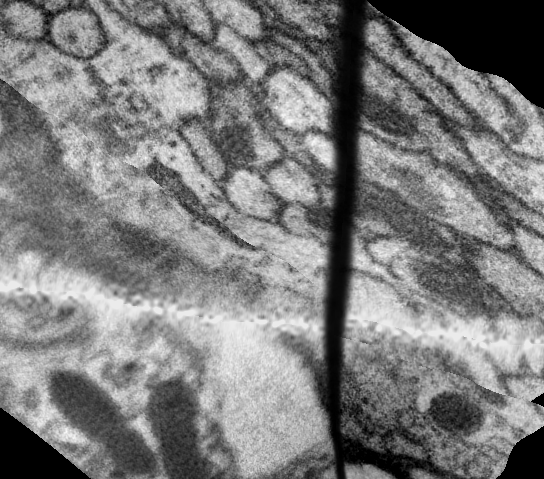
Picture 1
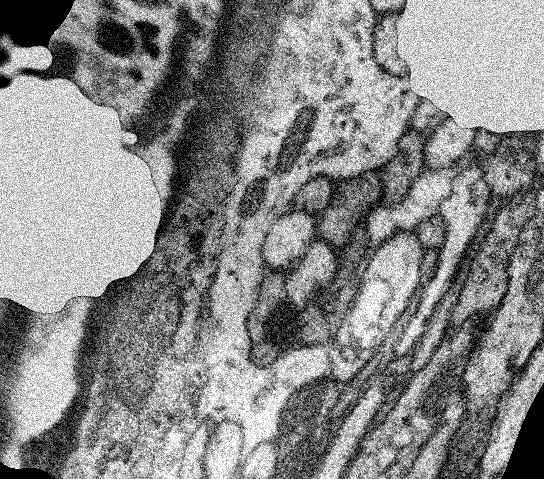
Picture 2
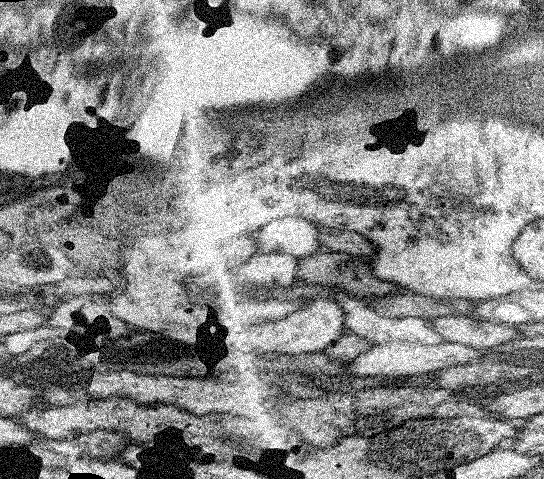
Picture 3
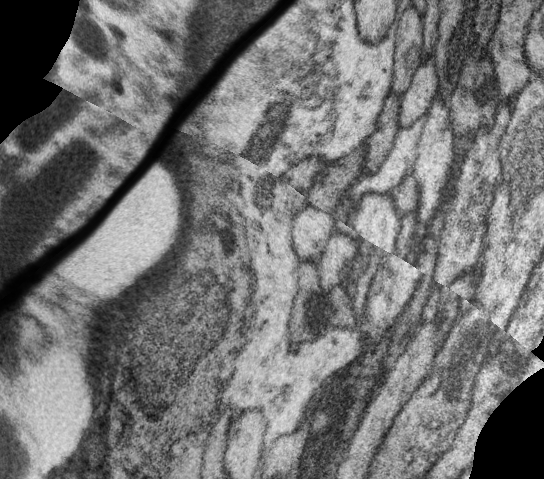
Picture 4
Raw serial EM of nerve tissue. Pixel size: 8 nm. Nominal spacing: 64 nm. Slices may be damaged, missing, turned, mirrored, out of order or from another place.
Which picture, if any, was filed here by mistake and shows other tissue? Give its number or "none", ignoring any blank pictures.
none

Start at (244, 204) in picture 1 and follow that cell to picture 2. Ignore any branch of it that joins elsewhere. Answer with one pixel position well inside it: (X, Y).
(286, 244)

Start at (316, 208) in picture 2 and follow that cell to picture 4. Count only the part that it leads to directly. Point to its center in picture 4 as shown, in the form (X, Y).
(301, 177)

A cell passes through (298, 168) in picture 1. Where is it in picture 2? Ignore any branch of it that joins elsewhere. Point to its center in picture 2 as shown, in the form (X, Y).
(320, 266)

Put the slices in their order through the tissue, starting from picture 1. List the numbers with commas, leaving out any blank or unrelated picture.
1, 3, 4, 2

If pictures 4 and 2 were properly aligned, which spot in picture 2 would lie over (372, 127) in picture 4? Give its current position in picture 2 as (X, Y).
(395, 148)

